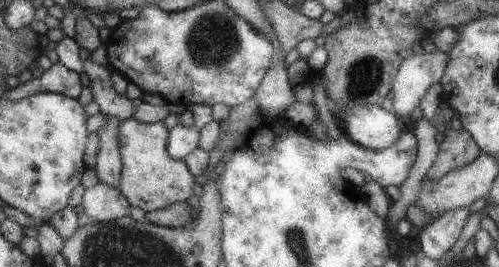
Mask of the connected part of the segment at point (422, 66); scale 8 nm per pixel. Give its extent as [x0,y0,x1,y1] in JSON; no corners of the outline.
[392,49,450,118]

